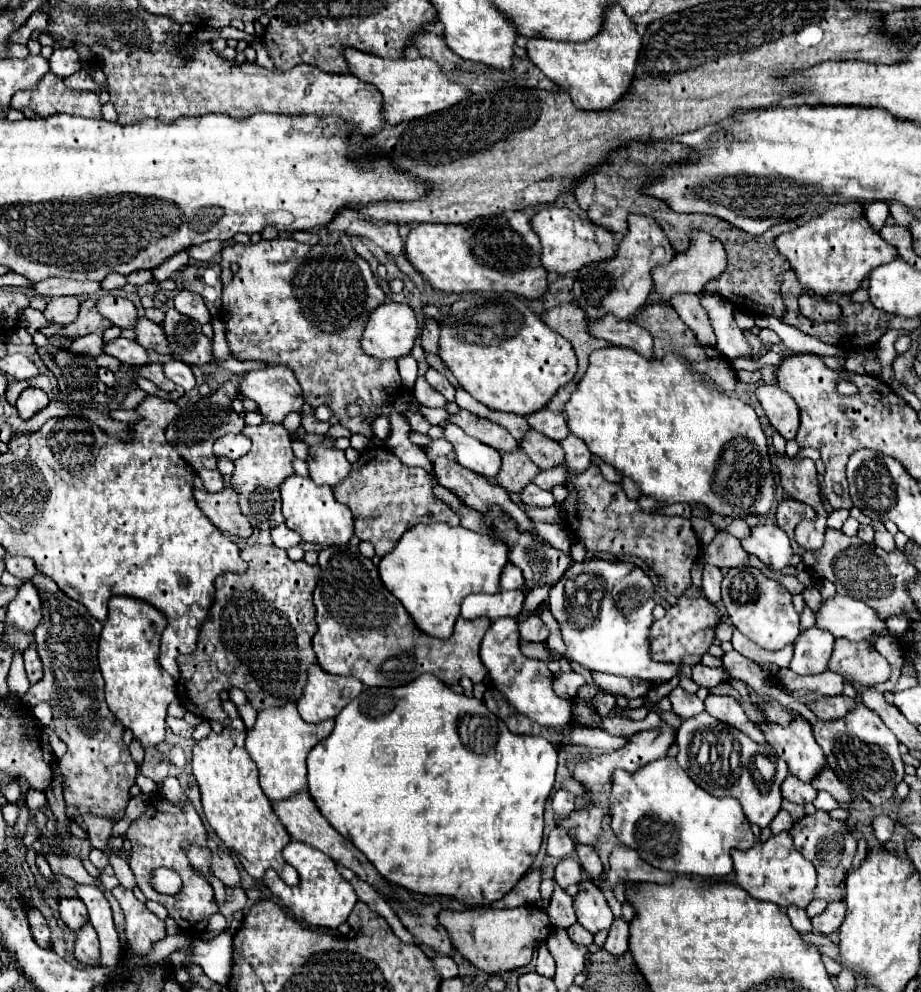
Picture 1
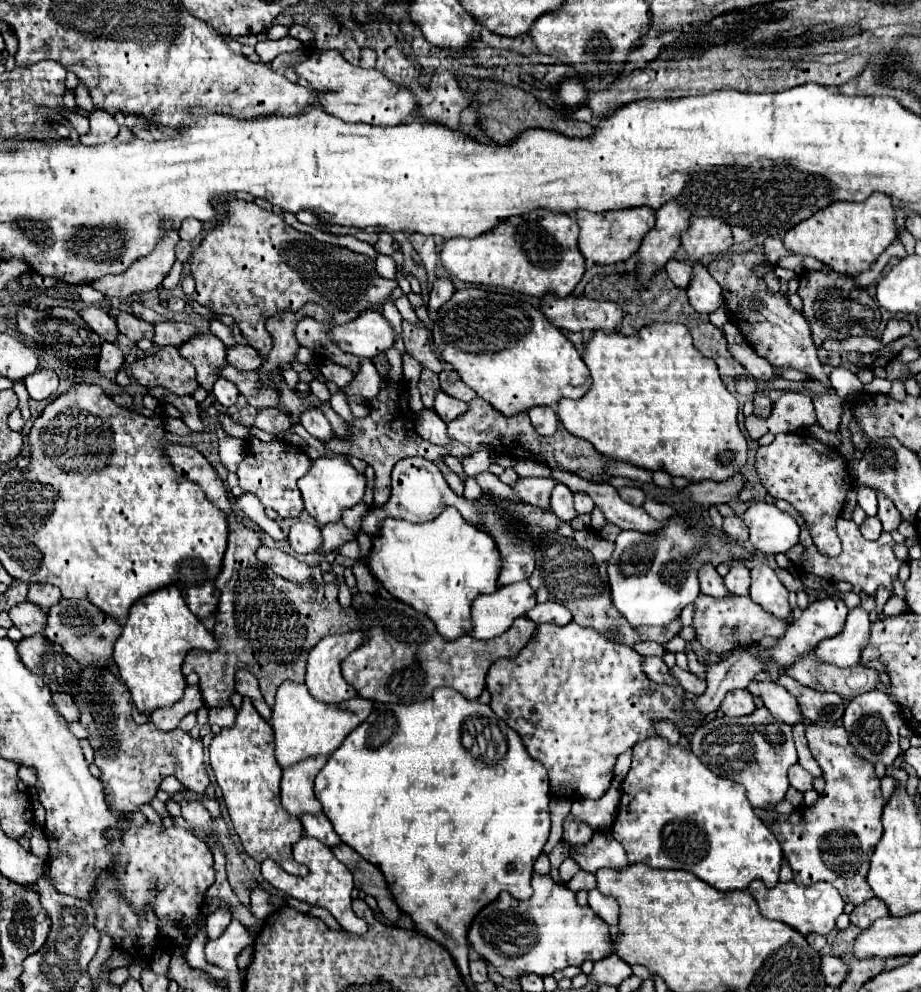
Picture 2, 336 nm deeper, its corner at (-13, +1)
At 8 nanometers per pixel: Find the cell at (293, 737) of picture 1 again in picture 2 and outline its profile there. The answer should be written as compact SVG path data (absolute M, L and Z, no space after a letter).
M283 682L277 690L277 698L275 698L275 706L273 706L273 716L271 716L271 726L275 732L275 756L281 768L287 768L291 764L297 764L309 756L317 756L317 754L333 754L345 740L347 734L351 734L373 710L373 702L365 700L365 698L351 698L343 704L323 704L319 700L315 700L311 696L311 692L307 690L305 684L297 684L297 682Z

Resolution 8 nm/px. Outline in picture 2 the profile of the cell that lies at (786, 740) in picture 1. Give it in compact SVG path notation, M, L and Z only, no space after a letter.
M765 680L765 682L749 682L747 690L753 694L753 696L759 696L763 702L765 702L765 708L779 720L779 722L785 722L789 726L793 726L801 714L797 712L797 700L795 696L791 696L783 686L771 682L771 680Z

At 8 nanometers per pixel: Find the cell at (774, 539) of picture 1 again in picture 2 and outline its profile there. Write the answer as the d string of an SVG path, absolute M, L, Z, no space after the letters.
M753 502L743 520L751 532L751 544L765 554L779 554L793 548L799 540L797 522L775 504Z

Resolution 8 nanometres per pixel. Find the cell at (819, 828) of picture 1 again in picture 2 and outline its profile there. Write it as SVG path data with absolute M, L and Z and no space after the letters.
M809 724L807 740L813 758L823 770L825 790L813 806L799 806L791 814L775 814L769 830L779 840L797 884L831 882L845 902L859 906L875 896L867 884L867 868L883 834L881 812L885 800L881 784L875 766L857 756L843 726Z

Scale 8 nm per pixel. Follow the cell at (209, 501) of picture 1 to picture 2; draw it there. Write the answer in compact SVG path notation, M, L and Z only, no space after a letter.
M261 546L256 557L263 564L267 564L277 576L285 578L285 580L293 580L295 584L307 584L309 580L313 580L311 568L303 562L299 562L297 558L293 558L285 552L277 548L268 548Z

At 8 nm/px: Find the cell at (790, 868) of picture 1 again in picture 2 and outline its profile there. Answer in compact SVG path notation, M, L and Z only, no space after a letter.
M753 880L753 884L749 886L749 894L755 898L759 912L765 918L779 920L791 926L793 930L801 932L803 936L811 932L825 936L831 930L835 930L835 920L839 914L843 914L843 906L845 906L839 892L829 882L817 882L815 886L797 886L795 882L787 882L787 884L779 882L775 888L765 888L765 884Z

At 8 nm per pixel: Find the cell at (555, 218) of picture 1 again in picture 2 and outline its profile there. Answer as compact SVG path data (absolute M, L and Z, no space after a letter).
M647 206L643 208L629 208L629 210L615 210L615 212L603 212L593 214L587 210L577 212L579 222L579 248L583 256L595 264L615 264L629 260L643 240L643 236L653 228L655 224L655 212Z

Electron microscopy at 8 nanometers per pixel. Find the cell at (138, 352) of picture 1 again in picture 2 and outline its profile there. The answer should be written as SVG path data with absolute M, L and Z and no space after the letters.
M103 342L101 346L101 352L99 352L99 362L97 362L97 368L101 374L107 374L107 372L117 372L123 364L123 352L119 350L117 344L109 344L109 342Z

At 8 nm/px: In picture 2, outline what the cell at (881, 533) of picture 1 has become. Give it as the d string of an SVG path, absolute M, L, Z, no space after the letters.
M877 492L877 498L879 498L879 520L883 522L883 530L885 532L893 532L897 530L897 526L901 524L901 512L895 508L895 504L883 496L883 492Z

